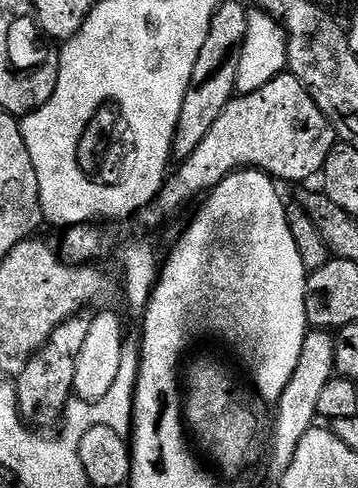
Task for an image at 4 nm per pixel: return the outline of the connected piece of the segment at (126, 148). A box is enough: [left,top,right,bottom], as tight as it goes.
[75,96,139,188]

